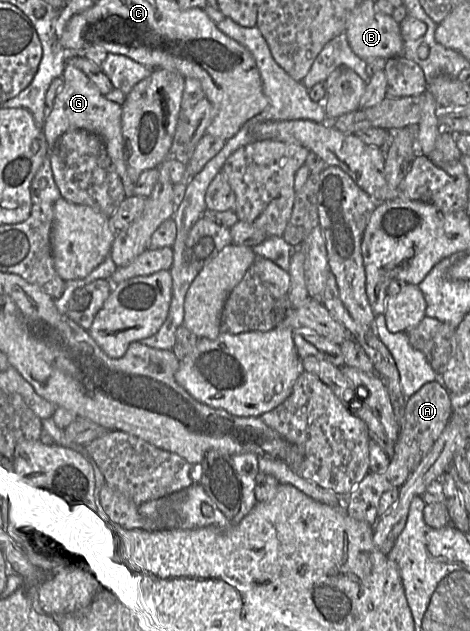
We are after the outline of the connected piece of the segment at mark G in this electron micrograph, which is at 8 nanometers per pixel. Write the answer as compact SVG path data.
M69 62L65 63L62 78L63 85L54 99L50 114L45 118L41 127L47 145L51 148L63 133L74 129L84 129L98 135L104 142L107 154L122 180L126 197L132 196L134 182L128 176L123 158L122 105L107 100L96 85Z

